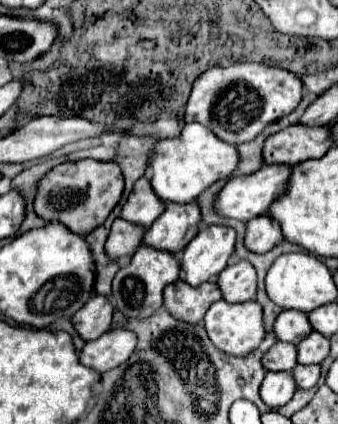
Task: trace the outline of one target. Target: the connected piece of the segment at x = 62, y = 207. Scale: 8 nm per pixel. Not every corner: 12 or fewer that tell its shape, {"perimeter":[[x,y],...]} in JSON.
{"perimeter":[[66,162],[40,180],[34,208],[88,234],[124,192],[116,162]]}

